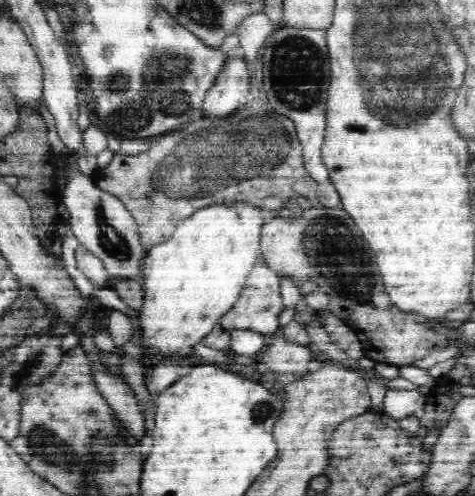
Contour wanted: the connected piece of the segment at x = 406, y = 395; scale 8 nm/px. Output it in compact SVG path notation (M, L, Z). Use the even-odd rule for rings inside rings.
M388 389L383 399L384 414L394 419L404 419L405 417L418 415L431 398L417 390L391 390Z

